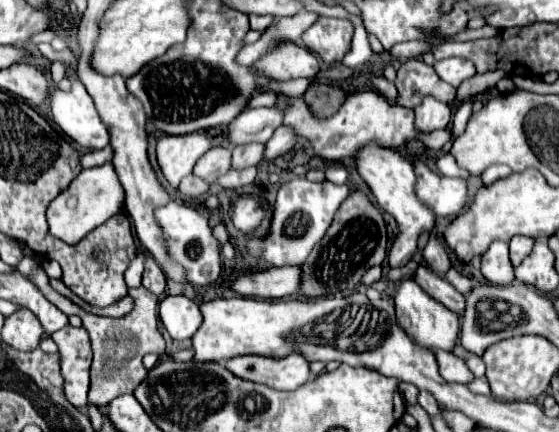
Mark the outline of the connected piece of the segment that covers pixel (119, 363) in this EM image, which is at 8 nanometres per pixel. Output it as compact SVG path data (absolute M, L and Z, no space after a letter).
M24 257L18 263L18 269L24 275L30 275L34 279L34 283L40 287L40 291L44 293L44 297L50 303L54 303L66 315L70 315L70 313L78 315L82 319L84 327L88 329L90 339L92 339L92 351L94 351L94 361L90 367L88 403L102 407L102 405L110 403L112 399L116 399L118 395L134 393L138 383L144 381L144 375L148 375L148 371L142 365L142 357L146 353L164 353L164 349L166 349L166 341L164 341L162 333L158 331L158 297L154 293L150 293L146 287L130 289L128 295L134 299L134 311L130 311L128 315L124 315L120 319L106 317L106 321L94 321L92 313L86 313L84 309L76 307L76 303L72 303L70 299L66 299L64 295L60 295L58 291L54 291L50 287L48 275L42 271L40 263Z

